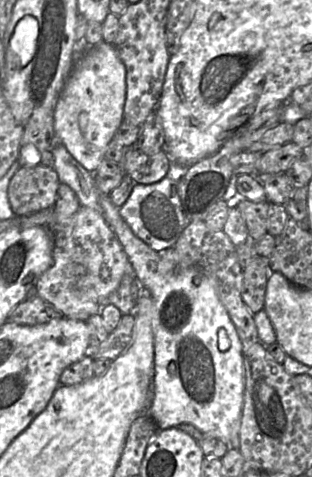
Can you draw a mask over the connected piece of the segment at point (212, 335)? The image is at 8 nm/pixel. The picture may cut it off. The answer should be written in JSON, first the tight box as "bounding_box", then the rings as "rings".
{"bounding_box":[99,191,244,449],"rings":[[[99,191],[100,205],[103,210],[103,216],[106,222],[110,225],[115,232],[118,240],[120,241],[125,253],[128,256],[129,262],[134,270],[135,276],[141,288],[146,289],[153,299],[153,316],[152,316],[152,330],[154,334],[154,377],[152,383],[152,392],[149,397],[149,415],[156,423],[159,430],[165,430],[171,427],[177,427],[180,424],[188,423],[197,427],[204,434],[212,435],[222,439],[229,445],[229,441],[235,441],[234,448],[239,449],[239,432],[241,426],[241,416],[244,401],[244,357],[241,340],[238,336],[235,325],[233,324],[228,311],[219,299],[214,282],[193,268],[184,270],[177,270],[176,272],[164,271],[164,262],[158,252],[151,249],[143,240],[138,238],[128,224],[120,215],[119,208],[115,206],[110,195],[106,195]]]}

